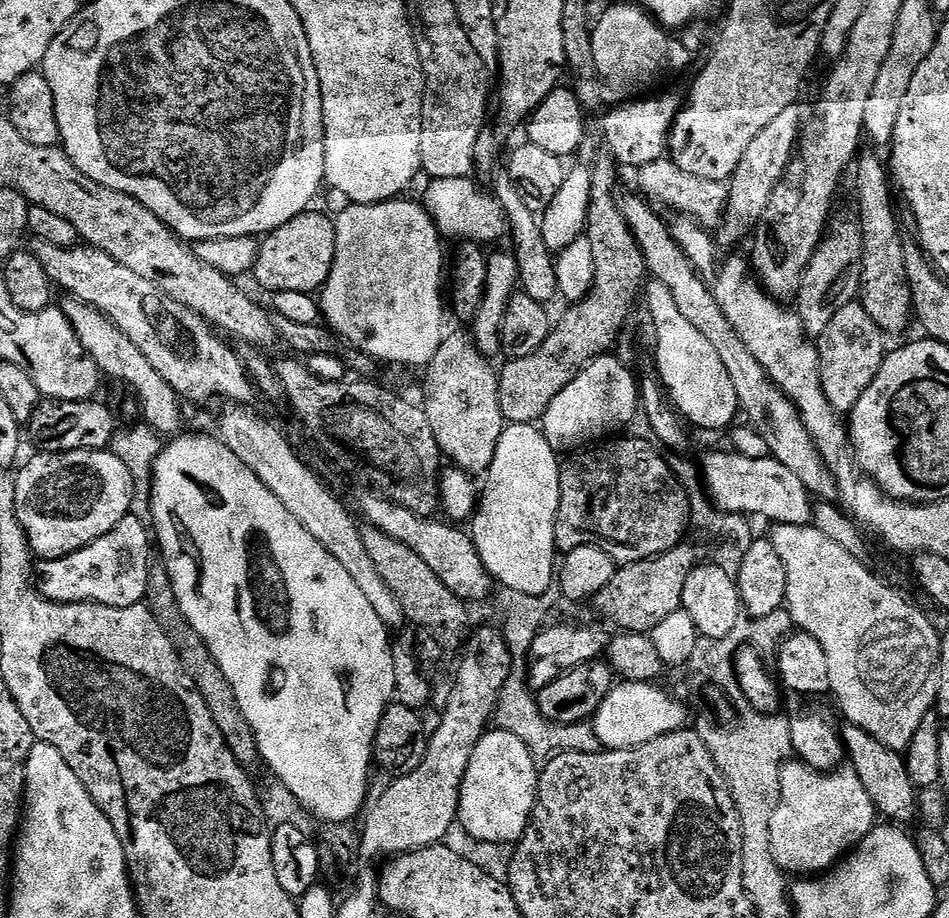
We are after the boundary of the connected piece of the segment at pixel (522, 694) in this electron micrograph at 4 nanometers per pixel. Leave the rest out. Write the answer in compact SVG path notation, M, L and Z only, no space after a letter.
M512 660L512 673L506 678L506 686L502 686L502 694L496 703L494 724L497 729L510 731L520 738L540 762L563 752L598 752L602 748L591 723L555 724L544 717L528 687L528 660Z

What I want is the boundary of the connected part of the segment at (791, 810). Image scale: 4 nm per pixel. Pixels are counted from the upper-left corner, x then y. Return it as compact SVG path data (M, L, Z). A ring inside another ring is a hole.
M803 761L785 763L780 779L778 808L771 818L771 848L775 862L781 871L794 876L812 876L829 871L840 859L872 832L878 822L878 813L870 794L860 782L858 774L850 766L842 766L835 772L816 772Z

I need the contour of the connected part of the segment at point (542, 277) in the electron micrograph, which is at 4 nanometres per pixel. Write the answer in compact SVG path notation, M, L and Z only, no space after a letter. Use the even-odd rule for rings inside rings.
M500 168L493 175L495 176L492 190L506 214L507 225L510 229L510 239L512 238L514 244L512 246L512 253L518 262L519 285L526 296L534 298L540 304L550 304L550 301L554 298L557 299L558 296L557 272L555 257L548 246L546 246L541 230L541 223L537 215L526 206L526 202L522 199L522 193L519 192L519 187L515 184L508 170Z

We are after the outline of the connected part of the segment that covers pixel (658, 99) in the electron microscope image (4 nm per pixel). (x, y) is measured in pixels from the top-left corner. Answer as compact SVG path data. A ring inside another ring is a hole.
M664 92L661 96L649 95L647 98L637 98L627 104L612 106L603 113L604 140L608 143L607 151L617 165L625 164L631 170L639 170L646 162L665 159L668 152L668 136L672 132L672 124L682 107L682 96L676 92Z

